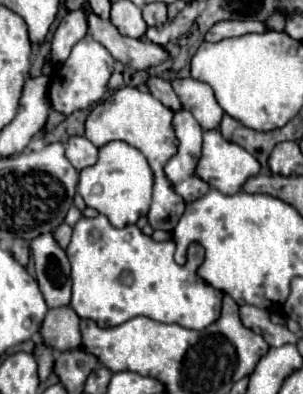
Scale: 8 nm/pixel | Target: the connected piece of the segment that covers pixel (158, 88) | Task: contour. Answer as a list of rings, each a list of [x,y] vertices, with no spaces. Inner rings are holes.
[[[150,76],[150,78],[146,80],[146,86],[148,86],[150,94],[152,94],[154,98],[158,98],[164,106],[172,108],[174,112],[180,110],[180,102],[178,102],[178,98],[176,98],[176,94],[174,94],[174,90],[172,90],[172,86],[170,86],[168,80],[162,80],[162,78],[158,78],[158,76]]]

